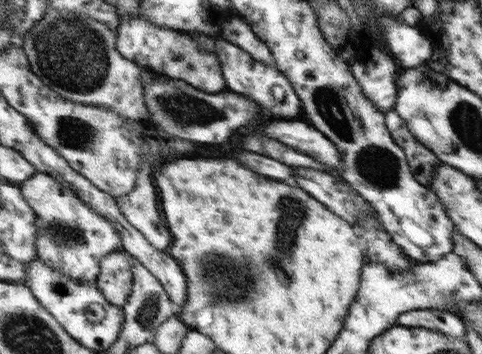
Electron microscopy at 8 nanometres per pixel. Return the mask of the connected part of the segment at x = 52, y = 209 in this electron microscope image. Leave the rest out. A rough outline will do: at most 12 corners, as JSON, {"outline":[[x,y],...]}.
{"outline":[[39,171],[21,184],[39,214],[39,257],[98,283],[124,249],[115,223]]}

